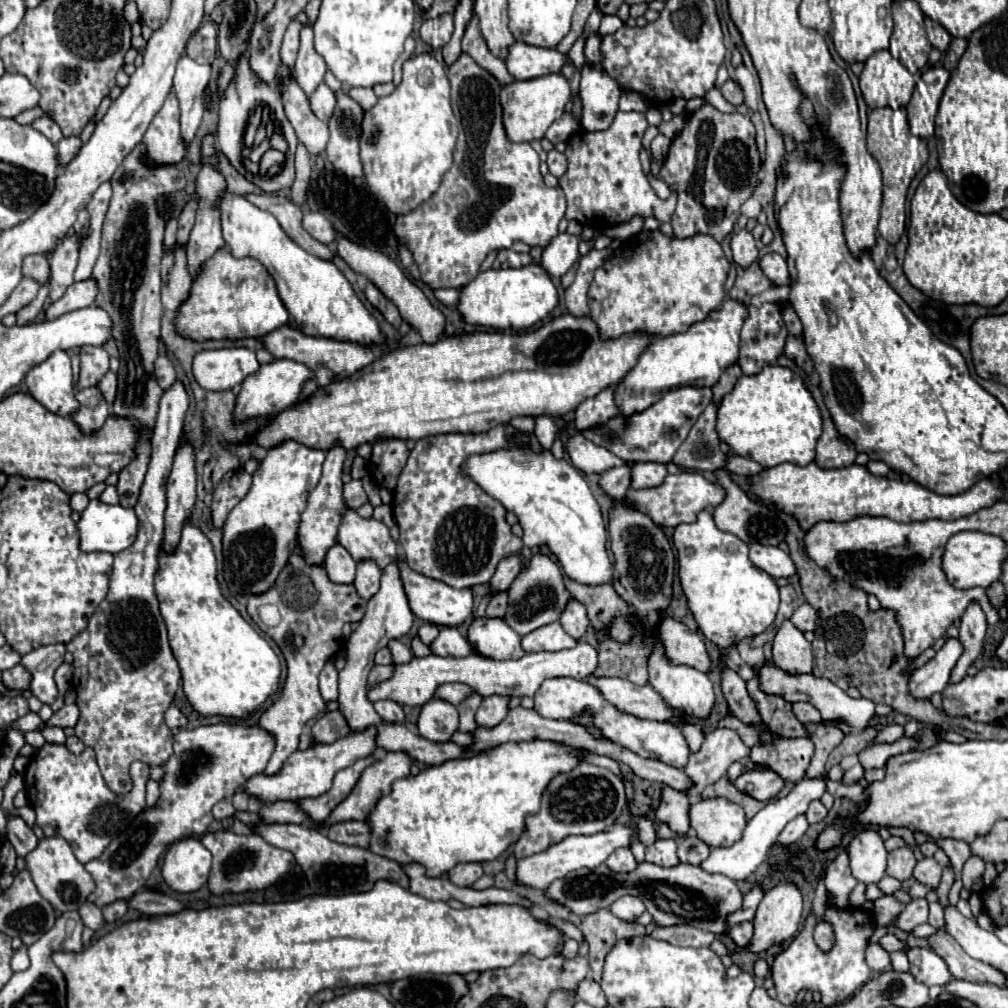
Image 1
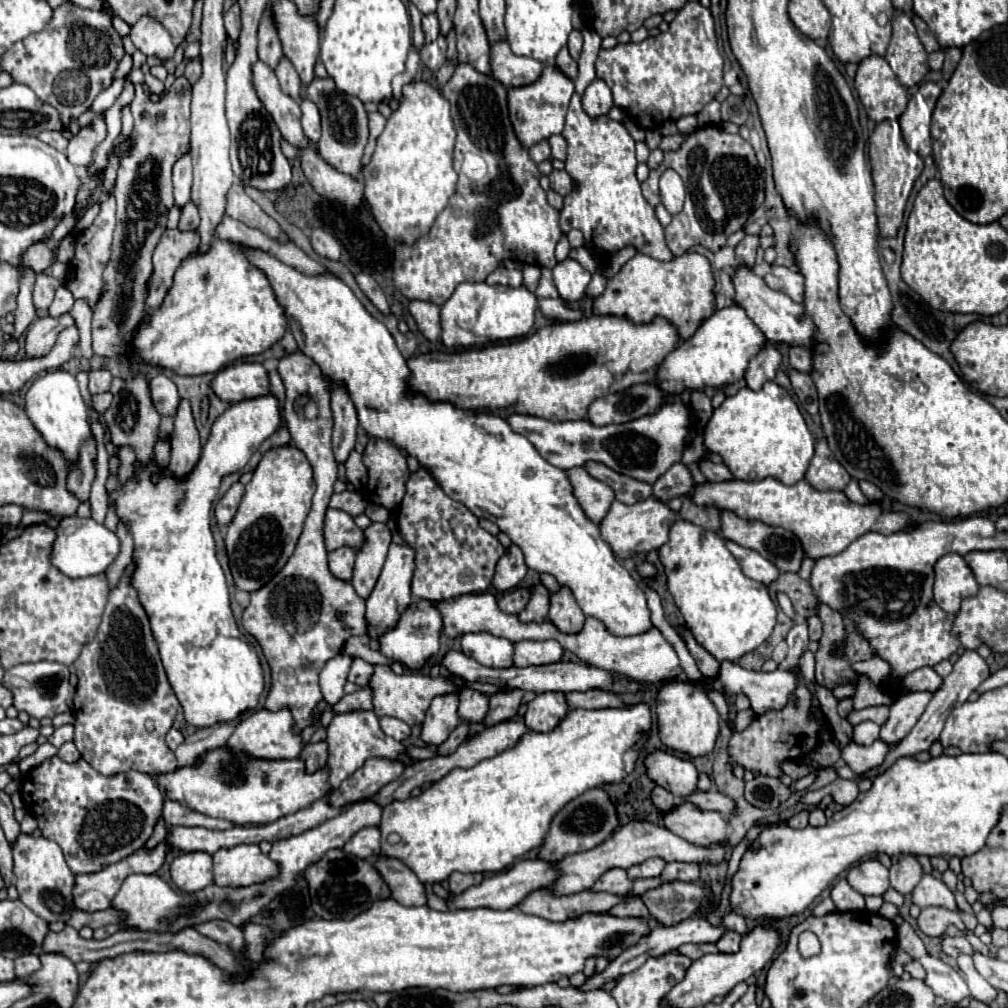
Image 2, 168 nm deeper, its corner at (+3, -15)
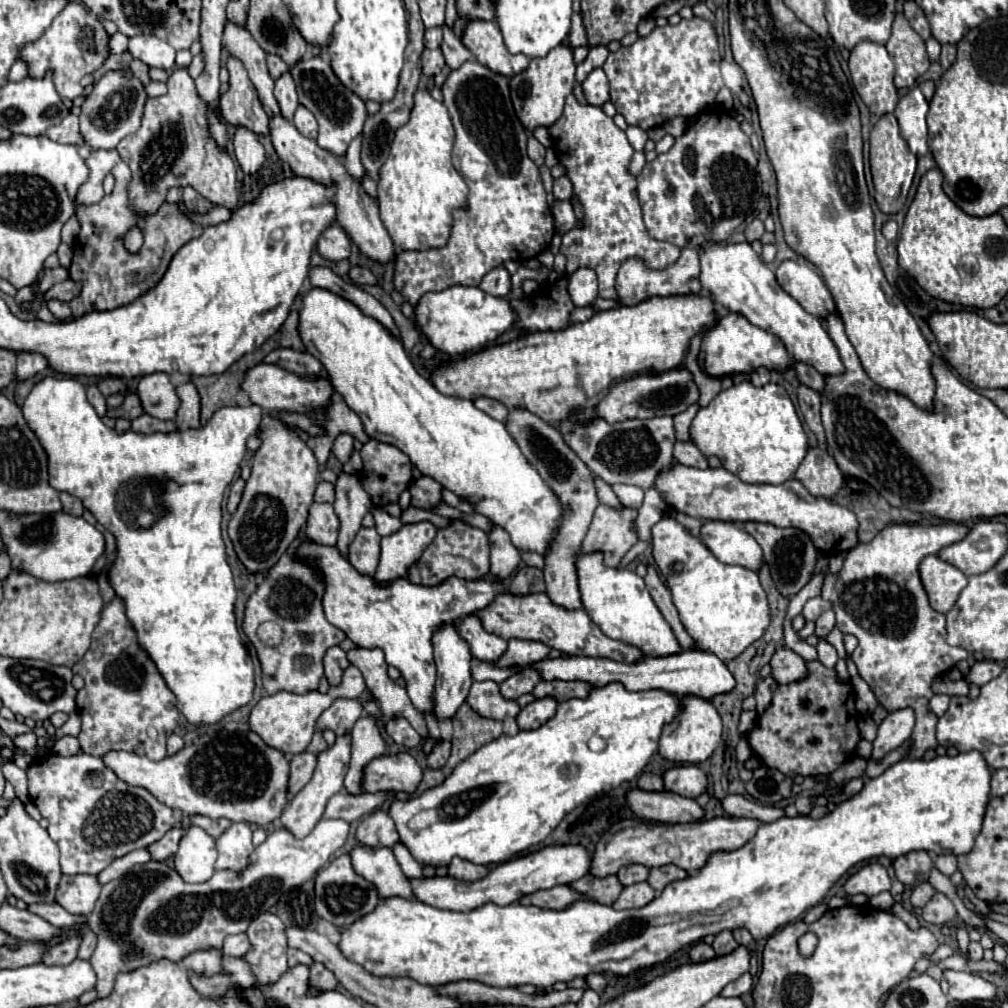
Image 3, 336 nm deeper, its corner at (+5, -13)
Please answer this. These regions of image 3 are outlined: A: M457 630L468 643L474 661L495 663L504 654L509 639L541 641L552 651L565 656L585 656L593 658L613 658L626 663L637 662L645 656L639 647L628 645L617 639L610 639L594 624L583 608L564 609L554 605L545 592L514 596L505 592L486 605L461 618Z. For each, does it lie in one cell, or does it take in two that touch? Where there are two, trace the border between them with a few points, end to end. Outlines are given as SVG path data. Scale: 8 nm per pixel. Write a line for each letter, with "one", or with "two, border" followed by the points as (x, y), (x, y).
A: two, border (470, 614), (475, 616), (488, 632), (497, 634), (506, 642)

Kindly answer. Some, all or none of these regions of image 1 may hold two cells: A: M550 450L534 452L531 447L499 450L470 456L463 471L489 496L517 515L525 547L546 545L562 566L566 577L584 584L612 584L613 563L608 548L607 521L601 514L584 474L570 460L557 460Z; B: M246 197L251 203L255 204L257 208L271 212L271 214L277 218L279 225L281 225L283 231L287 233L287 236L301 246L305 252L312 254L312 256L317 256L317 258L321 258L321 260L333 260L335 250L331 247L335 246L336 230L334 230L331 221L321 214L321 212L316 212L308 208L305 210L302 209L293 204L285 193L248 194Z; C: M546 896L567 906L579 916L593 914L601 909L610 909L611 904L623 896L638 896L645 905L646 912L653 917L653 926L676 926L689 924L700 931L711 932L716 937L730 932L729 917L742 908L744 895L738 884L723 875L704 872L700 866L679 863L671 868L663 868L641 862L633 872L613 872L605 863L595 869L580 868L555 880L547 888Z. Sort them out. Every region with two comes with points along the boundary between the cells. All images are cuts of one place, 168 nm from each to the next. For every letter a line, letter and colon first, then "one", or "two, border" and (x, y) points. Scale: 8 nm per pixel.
A: one
B: two, border (305, 210), (301, 218), (302, 227), (317, 240), (331, 246)
C: one

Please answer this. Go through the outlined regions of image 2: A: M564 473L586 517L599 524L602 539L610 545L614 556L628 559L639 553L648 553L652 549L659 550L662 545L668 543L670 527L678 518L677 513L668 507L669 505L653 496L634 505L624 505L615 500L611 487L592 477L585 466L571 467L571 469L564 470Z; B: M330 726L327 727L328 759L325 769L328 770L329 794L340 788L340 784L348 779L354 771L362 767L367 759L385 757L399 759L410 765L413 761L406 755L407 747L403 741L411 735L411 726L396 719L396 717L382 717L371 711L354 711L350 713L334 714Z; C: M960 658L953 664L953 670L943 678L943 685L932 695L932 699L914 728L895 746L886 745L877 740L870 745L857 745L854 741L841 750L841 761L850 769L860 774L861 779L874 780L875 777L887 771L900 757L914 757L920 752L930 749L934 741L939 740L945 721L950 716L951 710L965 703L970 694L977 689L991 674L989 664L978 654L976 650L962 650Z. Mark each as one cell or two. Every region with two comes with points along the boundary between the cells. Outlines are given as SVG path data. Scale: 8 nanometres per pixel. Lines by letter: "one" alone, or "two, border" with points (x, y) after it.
A: two, border (615, 500), (609, 506), (599, 524)
B: two, border (379, 718), (381, 730), (401, 742)
C: two, border (891, 746), (882, 762), (860, 774)

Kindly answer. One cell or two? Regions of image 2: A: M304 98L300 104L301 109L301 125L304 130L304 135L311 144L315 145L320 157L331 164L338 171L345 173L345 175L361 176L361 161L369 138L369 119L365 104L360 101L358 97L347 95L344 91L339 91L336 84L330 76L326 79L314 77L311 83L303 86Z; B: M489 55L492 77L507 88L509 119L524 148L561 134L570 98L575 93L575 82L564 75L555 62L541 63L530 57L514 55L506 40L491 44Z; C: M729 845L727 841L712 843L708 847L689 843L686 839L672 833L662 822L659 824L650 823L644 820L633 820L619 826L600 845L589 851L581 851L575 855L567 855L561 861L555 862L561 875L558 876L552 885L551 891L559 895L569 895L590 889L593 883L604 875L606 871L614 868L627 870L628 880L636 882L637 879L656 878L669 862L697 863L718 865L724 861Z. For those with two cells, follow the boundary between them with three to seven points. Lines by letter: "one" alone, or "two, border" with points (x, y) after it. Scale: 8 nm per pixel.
A: two, border (304, 98), (307, 98), (319, 113), (320, 135), (316, 145)
B: two, border (543, 63), (541, 73), (535, 80), (521, 86), (507, 88)
C: two, border (667, 863), (659, 857), (650, 857), (630, 866), (627, 870)

